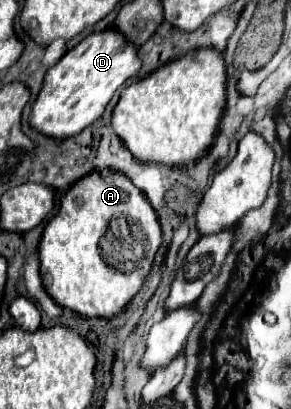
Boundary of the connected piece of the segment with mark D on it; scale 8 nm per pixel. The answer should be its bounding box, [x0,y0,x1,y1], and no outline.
[28,28,140,140]

